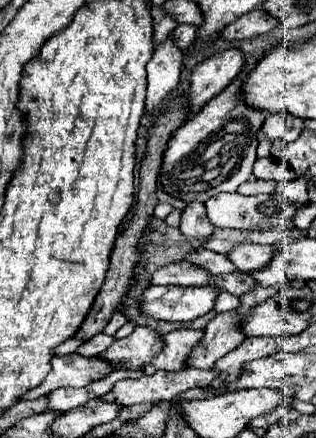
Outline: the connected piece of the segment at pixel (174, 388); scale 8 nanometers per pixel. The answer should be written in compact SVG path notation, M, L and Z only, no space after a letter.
M179 369L179 371L157 371L153 375L143 375L139 379L117 381L113 389L103 395L103 401L119 403L121 407L129 407L135 403L157 403L161 399L173 399L175 395L193 389L193 387L209 387L217 377L213 369Z

